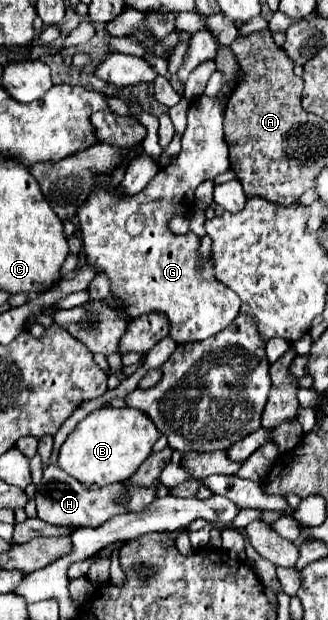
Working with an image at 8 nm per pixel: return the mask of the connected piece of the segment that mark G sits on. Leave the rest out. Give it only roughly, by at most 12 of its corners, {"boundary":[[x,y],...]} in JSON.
{"boundary":[[222,99],[190,103],[180,155],[138,195],[110,173],[76,213],[88,263],[176,343],[240,313],[168,221],[228,169]]}

